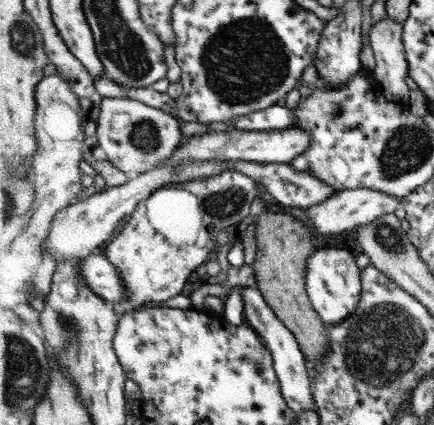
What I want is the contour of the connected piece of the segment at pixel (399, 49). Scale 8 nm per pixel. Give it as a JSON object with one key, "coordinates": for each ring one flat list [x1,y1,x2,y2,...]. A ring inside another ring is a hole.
{"coordinates":[[385,16,371,27,369,54,375,58,373,71,385,96,393,103,407,106,411,89,405,79,409,76,410,65,403,32,404,24]]}

